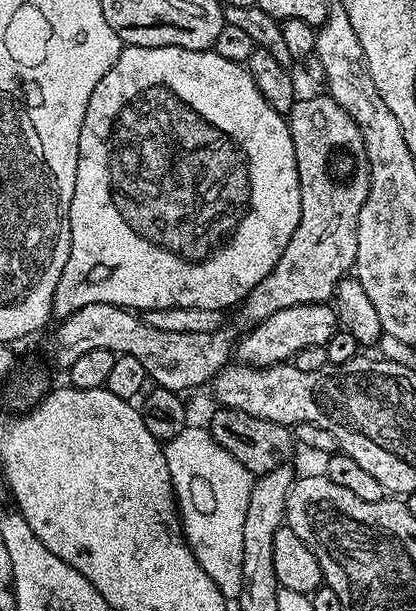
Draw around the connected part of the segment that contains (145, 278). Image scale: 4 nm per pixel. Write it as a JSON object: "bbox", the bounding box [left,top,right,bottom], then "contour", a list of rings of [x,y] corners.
{"bbox":[53,44,302,318],"contour":[[[135,44],[123,47],[104,78],[96,82],[96,90],[92,90],[92,98],[88,98],[88,110],[80,126],[76,190],[70,203],[70,249],[60,282],[56,282],[53,315],[65,318],[96,302],[137,310],[142,314],[172,306],[200,306],[200,310],[233,309],[256,285],[268,278],[272,266],[280,262],[284,246],[288,246],[292,234],[296,234],[302,213],[301,189],[287,117],[264,102],[264,94],[256,90],[256,82],[252,82],[245,66],[228,62],[228,58],[220,58],[220,54],[213,50],[201,52],[176,46],[141,48]]]}

